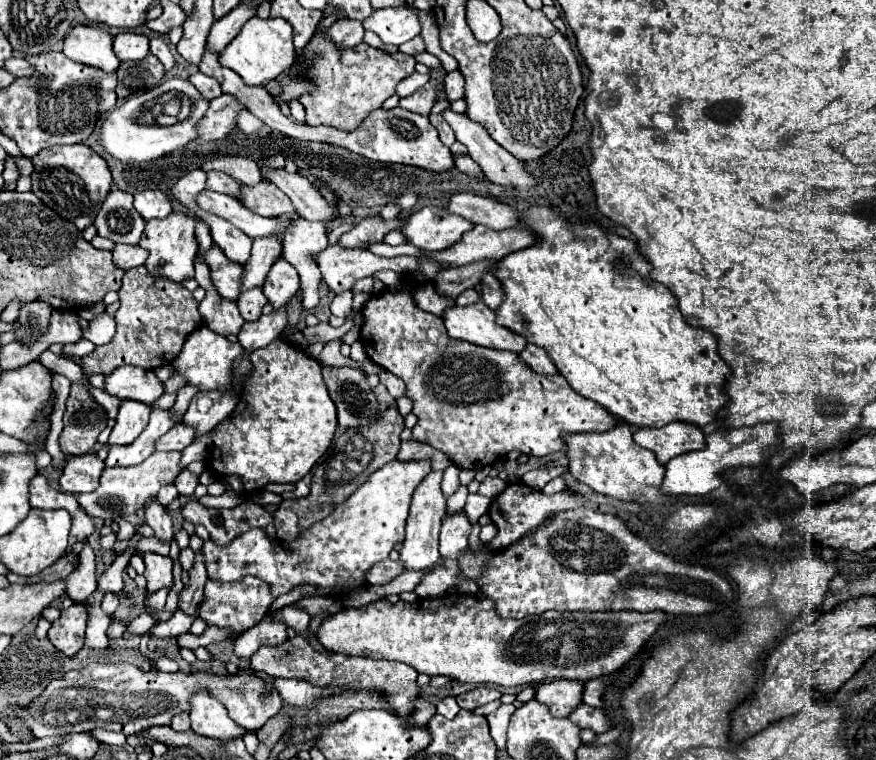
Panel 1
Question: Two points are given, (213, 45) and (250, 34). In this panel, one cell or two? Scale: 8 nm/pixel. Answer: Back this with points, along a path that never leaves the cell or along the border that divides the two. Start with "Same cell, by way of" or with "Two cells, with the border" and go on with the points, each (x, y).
Two cells, with the border (219, 55), (228, 47), (228, 44), (231, 44), (236, 39), (242, 26), (256, 15)

